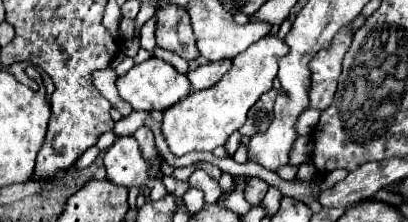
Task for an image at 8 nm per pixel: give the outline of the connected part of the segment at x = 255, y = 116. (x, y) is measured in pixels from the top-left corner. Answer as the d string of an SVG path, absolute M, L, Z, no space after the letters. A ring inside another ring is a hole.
M277 89L265 93L255 105L253 105L253 111L249 111L247 115L247 123L241 127L241 133L245 137L253 137L255 133L263 133L267 131L265 127L269 127L269 123L273 121L273 103L275 103L275 97L279 95Z

